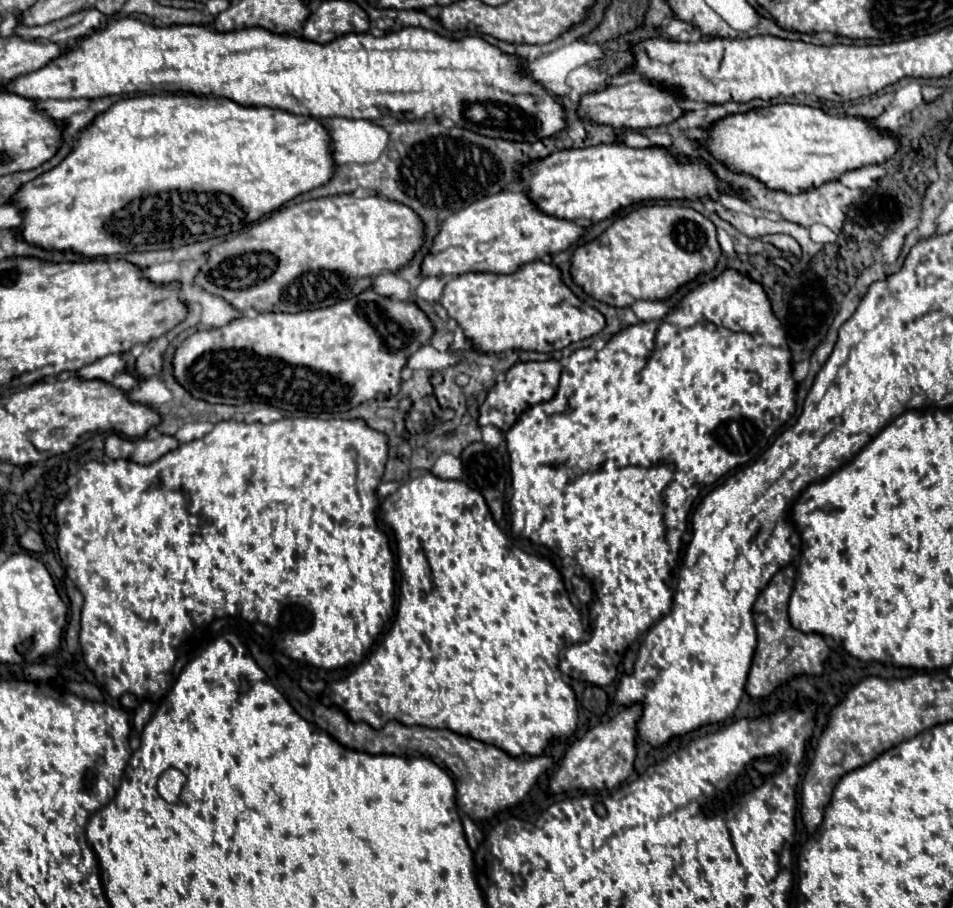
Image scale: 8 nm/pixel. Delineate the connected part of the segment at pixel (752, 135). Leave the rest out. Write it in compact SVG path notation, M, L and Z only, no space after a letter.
M775 104L767 108L753 108L743 114L727 114L725 118L709 126L709 136L699 142L709 154L713 154L725 168L757 178L767 190L781 190L787 194L799 194L813 186L837 180L843 172L881 164L895 152L895 140L883 136L867 120L855 116L827 116L823 110L801 104Z

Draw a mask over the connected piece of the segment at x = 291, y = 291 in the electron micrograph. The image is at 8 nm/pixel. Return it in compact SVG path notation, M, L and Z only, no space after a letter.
M343 194L343 196L329 196L317 198L317 200L307 200L280 208L277 212L272 212L269 216L265 216L254 222L239 233L239 236L219 242L209 250L209 258L207 262L201 266L199 274L195 276L195 284L201 286L203 290L225 298L235 310L243 312L243 310L257 310L257 312L301 312L301 310L315 310L315 308L325 308L331 304L337 304L339 300L347 300L351 296L357 296L359 292L371 288L371 282L375 276L385 274L385 272L395 272L397 268L405 266L413 254L421 248L423 244L423 224L419 224L419 216L415 216L415 212L411 212L411 208L403 206L403 204L395 204L393 200L383 200L379 196L367 196L367 198L355 198L351 194Z

